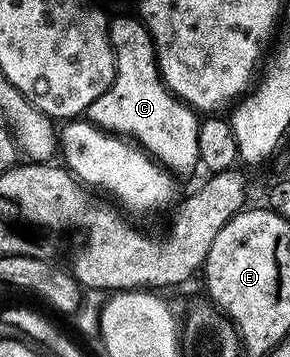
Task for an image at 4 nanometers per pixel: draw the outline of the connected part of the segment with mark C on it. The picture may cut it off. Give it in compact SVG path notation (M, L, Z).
M139 18L112 19L110 23L110 38L112 52L116 54L116 76L112 82L112 89L102 93L98 101L88 106L86 118L89 123L95 123L103 131L111 131L121 137L131 137L149 155L160 160L163 164L193 163L200 158L198 153L198 129L201 120L197 112L193 111L187 103L181 103L164 85L160 78L160 68L156 65L156 47L152 43L150 33L144 28Z

